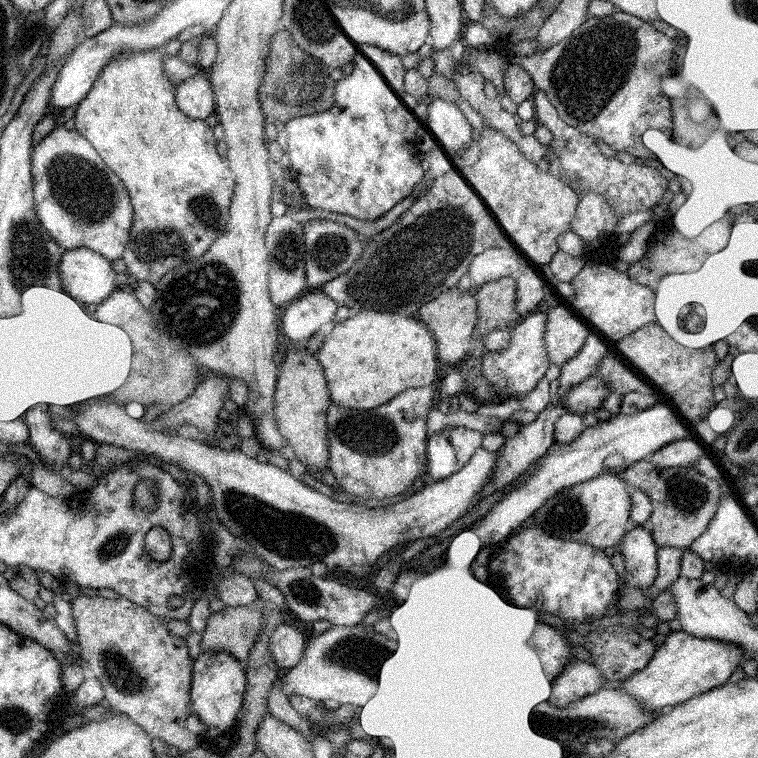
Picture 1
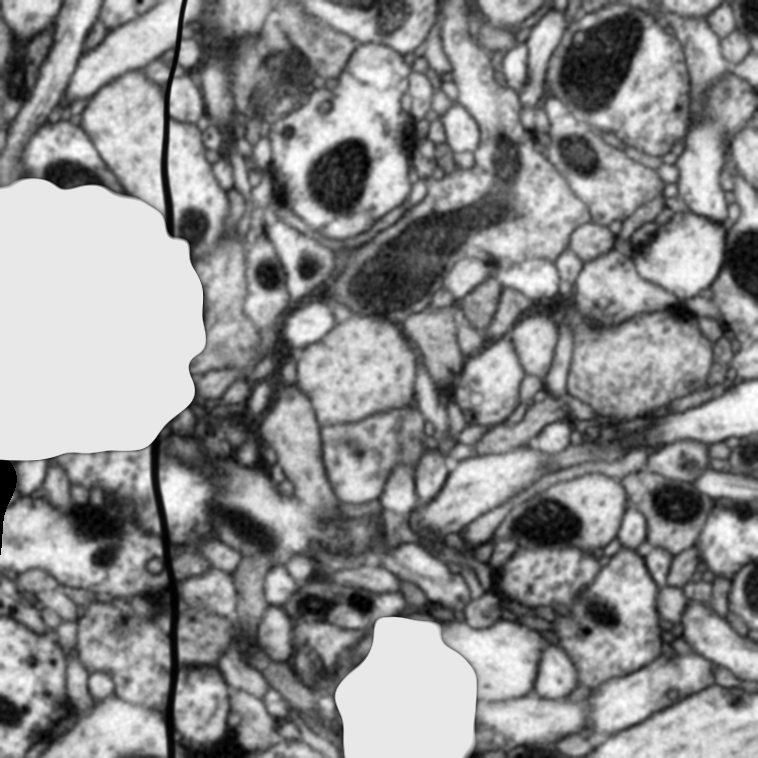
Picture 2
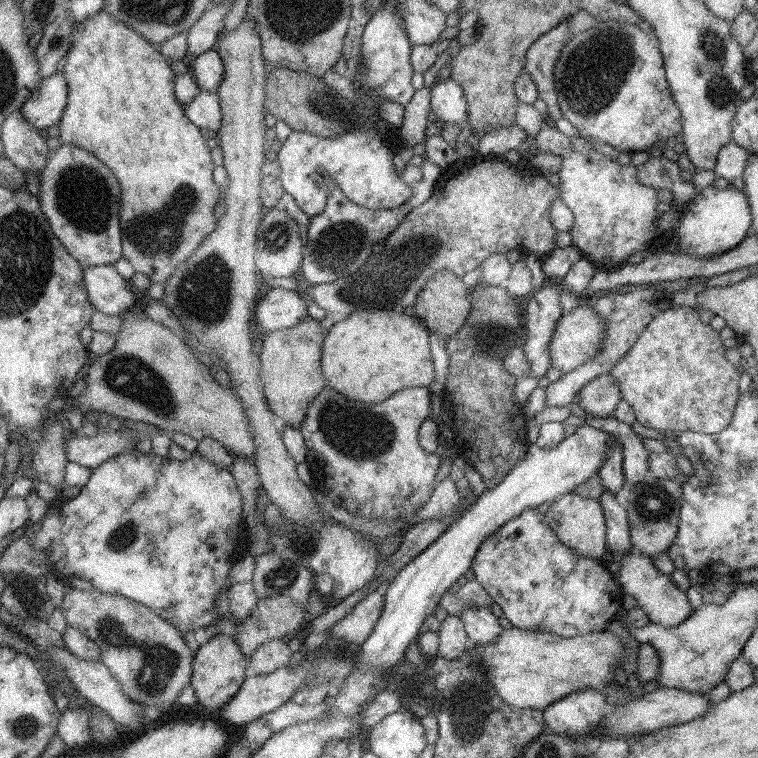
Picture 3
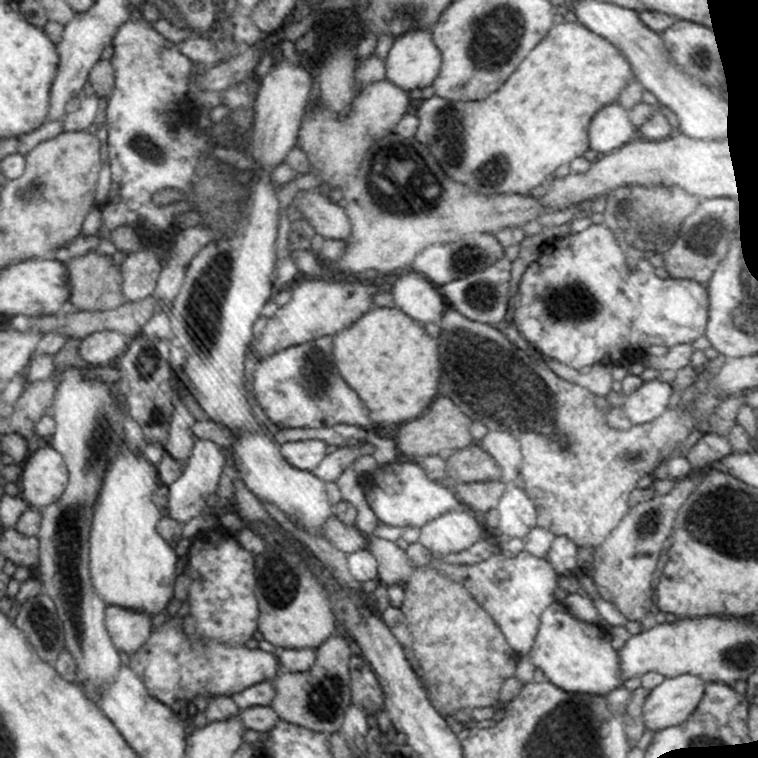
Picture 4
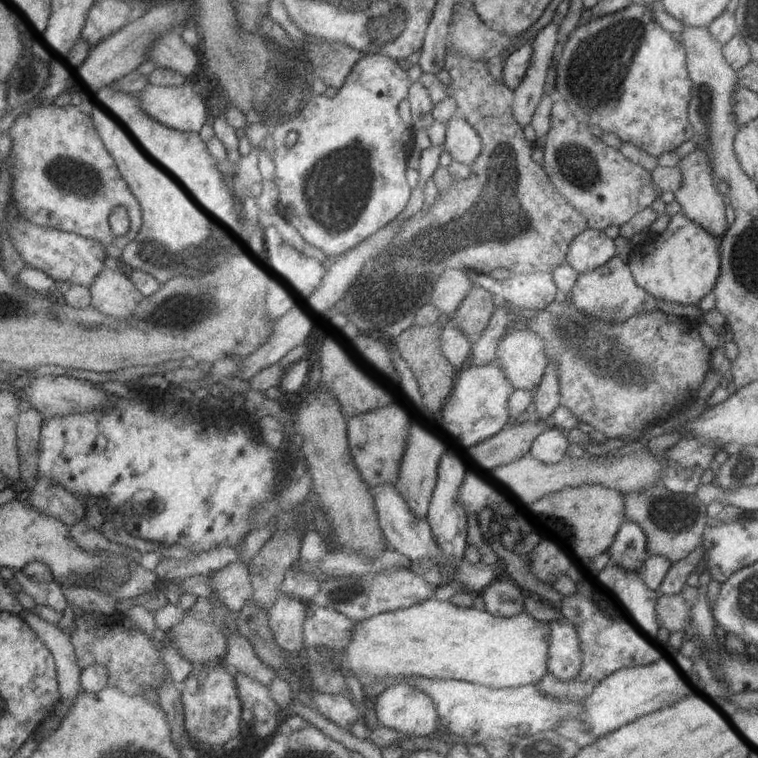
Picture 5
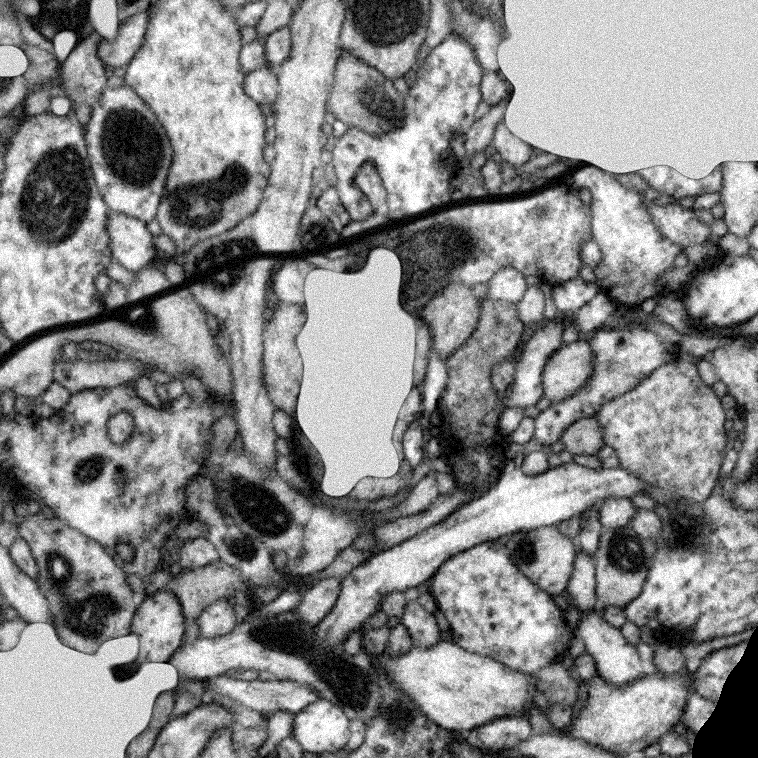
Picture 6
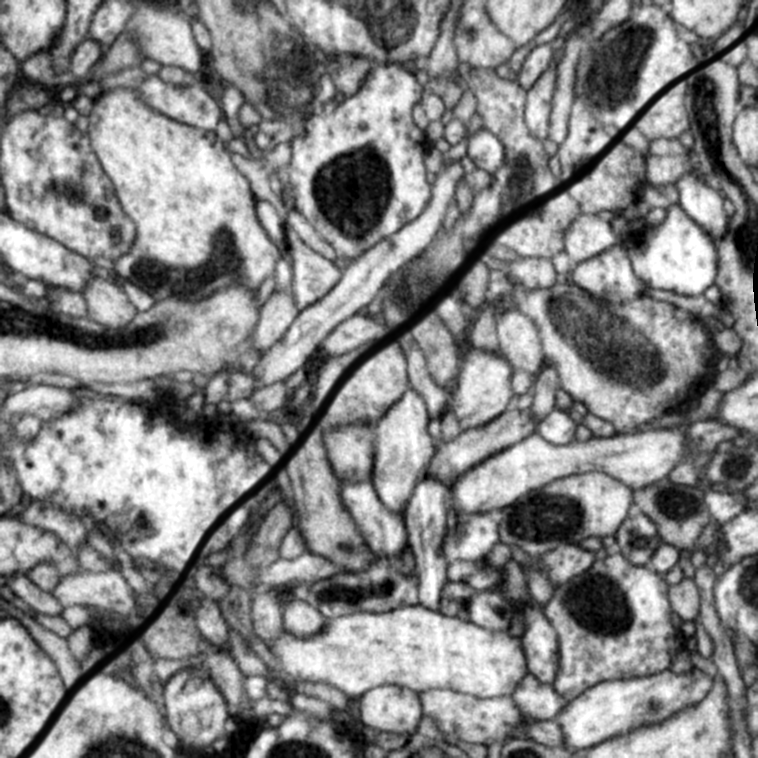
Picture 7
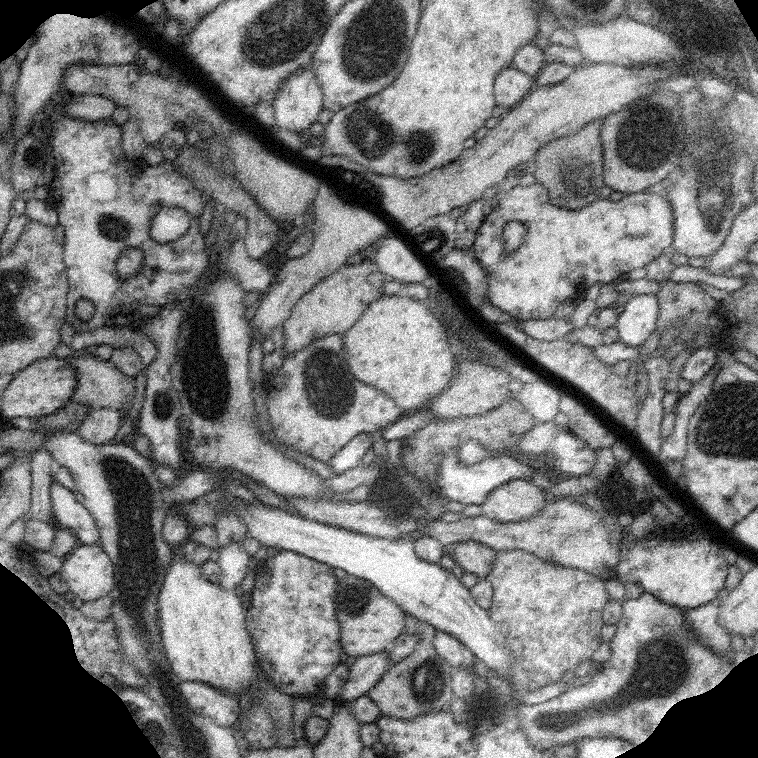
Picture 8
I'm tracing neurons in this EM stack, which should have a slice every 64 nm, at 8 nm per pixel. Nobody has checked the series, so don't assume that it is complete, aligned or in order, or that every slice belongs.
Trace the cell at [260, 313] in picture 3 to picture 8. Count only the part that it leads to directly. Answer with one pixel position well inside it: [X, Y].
[401, 259]

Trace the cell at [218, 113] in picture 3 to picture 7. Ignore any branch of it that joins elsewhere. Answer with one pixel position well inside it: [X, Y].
[193, 105]

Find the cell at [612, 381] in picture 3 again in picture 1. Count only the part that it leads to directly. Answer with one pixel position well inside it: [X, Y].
[589, 396]

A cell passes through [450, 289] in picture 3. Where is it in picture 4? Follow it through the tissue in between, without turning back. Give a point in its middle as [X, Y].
[444, 429]

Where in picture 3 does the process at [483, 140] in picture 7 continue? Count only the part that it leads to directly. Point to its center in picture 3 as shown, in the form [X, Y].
[448, 100]

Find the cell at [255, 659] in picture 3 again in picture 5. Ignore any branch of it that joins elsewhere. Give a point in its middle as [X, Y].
[286, 619]

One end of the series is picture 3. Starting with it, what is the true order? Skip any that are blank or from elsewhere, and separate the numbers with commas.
3, 6, 8, 1, 4, 2, 5, 7

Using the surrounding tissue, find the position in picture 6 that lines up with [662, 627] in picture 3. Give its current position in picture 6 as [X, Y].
[602, 678]

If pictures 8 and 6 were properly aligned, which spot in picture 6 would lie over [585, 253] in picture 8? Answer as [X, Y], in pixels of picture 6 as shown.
[429, 140]

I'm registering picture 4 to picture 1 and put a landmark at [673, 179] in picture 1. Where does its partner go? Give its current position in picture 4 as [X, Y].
[646, 626]

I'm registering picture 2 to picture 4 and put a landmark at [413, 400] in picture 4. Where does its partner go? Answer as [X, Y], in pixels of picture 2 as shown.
[401, 350]

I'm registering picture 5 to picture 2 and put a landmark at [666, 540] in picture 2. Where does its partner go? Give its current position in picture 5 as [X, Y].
[661, 548]

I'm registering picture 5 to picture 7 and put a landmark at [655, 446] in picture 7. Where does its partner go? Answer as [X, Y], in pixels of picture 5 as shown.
[654, 459]

